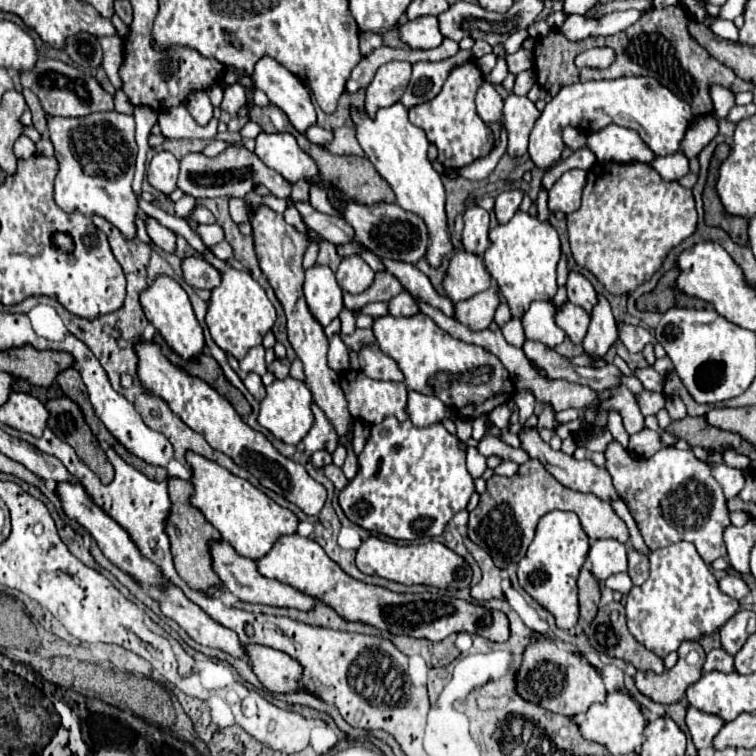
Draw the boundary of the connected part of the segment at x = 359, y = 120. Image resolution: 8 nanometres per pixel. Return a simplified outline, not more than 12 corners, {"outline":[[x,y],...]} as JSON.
{"outline":[[400,102],[352,110],[362,150],[396,202],[426,222],[426,262],[454,252],[442,178]]}

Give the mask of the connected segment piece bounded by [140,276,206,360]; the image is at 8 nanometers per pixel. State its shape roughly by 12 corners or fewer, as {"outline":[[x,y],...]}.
{"outline":[[160,276],[140,296],[150,324],[184,360],[204,352],[186,290]]}

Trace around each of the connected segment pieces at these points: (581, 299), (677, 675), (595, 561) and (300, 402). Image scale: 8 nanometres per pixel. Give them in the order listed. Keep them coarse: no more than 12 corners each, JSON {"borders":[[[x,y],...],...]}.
{"borders":[[[570,272],[568,300],[588,314],[598,304],[594,286],[582,274]],[[684,642],[674,668],[638,672],[638,690],[674,704],[702,678],[706,652]],[[594,540],[588,562],[598,580],[626,572],[626,546]],[[292,376],[266,386],[258,422],[296,446],[314,424],[312,392]]]}

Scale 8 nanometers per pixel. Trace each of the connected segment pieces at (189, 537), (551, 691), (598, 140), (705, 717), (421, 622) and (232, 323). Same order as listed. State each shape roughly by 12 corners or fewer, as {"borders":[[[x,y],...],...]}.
{"borders":[[[168,478],[168,536],[180,578],[222,588],[210,546],[218,530],[190,504],[194,486]],[[546,636],[526,648],[516,690],[570,718],[608,696],[592,664]],[[608,124],[586,136],[600,162],[652,162],[636,130]],[[690,706],[686,724],[698,752],[712,740],[726,722]],[[278,538],[256,560],[280,580],[390,634],[510,638],[500,610],[348,576],[318,542]],[[138,200],[222,272],[206,324],[234,358],[262,344],[276,310],[246,272],[218,260],[188,220]]]}

